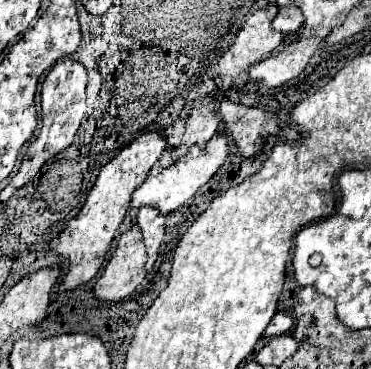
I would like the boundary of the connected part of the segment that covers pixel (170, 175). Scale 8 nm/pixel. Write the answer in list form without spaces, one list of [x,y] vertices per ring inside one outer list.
[[[220,131],[206,143],[206,147],[196,147],[194,145],[190,149],[190,153],[186,157],[182,157],[180,161],[176,161],[174,165],[166,167],[158,175],[148,175],[148,179],[134,191],[132,207],[152,205],[152,207],[158,207],[160,213],[164,213],[164,215],[178,209],[180,205],[190,201],[196,195],[196,191],[200,187],[204,187],[230,161],[230,155],[232,155],[230,141],[226,139],[226,133]]]

